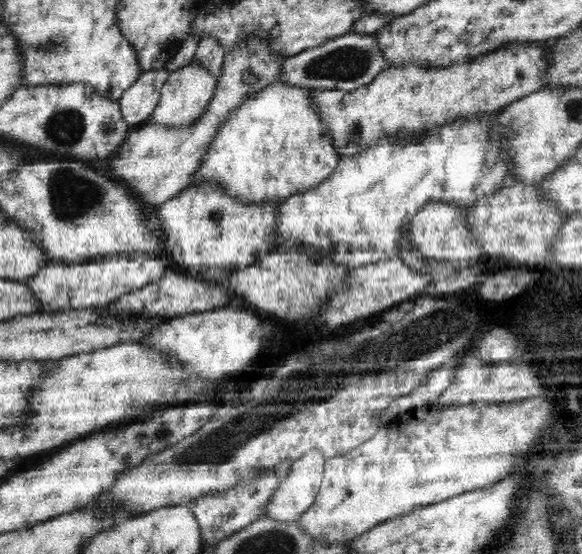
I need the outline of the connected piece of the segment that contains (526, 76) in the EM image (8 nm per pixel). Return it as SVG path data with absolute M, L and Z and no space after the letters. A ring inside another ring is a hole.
M549 41L506 42L490 53L452 62L449 66L422 67L409 63L384 70L370 86L362 86L360 90L314 89L311 96L328 125L333 147L341 157L350 156L372 146L382 134L396 136L402 132L422 132L434 130L456 118L481 118L482 114L492 114L541 91L550 77L552 51L553 44Z

